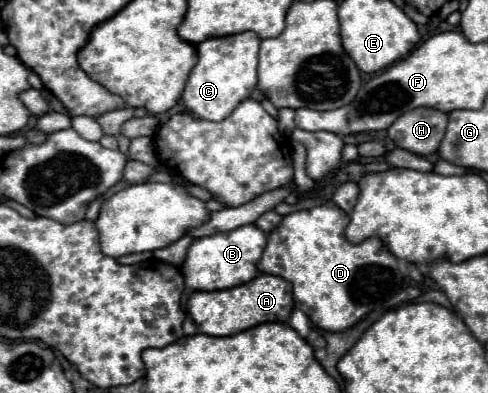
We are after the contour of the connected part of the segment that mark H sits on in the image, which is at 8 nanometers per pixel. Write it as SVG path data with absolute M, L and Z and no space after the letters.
M414 108L402 114L390 128L388 136L398 148L428 156L438 150L448 124L448 114L434 108Z

